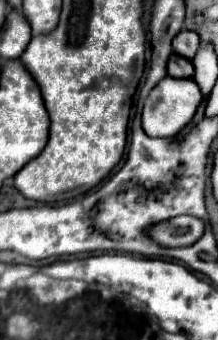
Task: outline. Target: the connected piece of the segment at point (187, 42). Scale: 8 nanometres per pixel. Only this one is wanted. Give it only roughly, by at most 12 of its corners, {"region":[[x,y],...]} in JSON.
{"region":[[183,30],[173,40],[175,54],[193,60],[199,50],[197,32]]}

